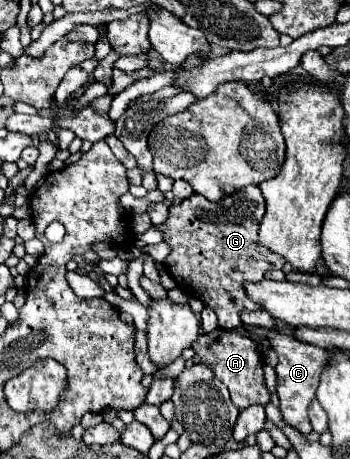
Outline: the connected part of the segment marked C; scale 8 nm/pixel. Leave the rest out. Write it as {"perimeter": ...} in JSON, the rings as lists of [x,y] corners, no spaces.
{"perimeter":[[[273,331],[273,333],[279,335],[279,339],[275,339],[275,345],[273,345],[273,341],[269,341],[269,343],[275,349],[275,353],[279,355],[275,375],[277,375],[277,395],[279,395],[279,401],[281,401],[279,409],[281,409],[283,421],[287,425],[295,427],[301,435],[309,435],[313,429],[311,429],[311,423],[309,423],[309,417],[307,417],[307,409],[309,409],[309,403],[315,399],[315,391],[317,391],[317,385],[319,385],[321,371],[329,361],[329,351],[325,351],[321,347],[315,347],[315,345],[295,341],[291,335],[285,335],[285,333],[279,333],[279,331]]]}

